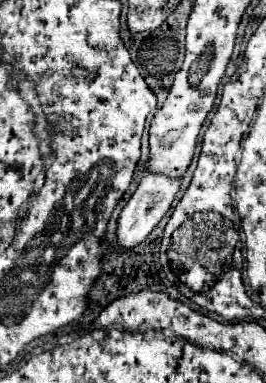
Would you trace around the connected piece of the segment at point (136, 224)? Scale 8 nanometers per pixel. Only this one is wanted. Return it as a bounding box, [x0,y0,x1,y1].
[117,174,181,250]

